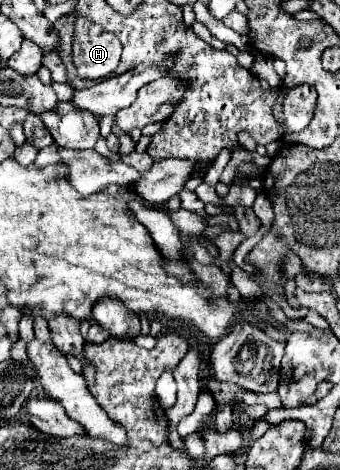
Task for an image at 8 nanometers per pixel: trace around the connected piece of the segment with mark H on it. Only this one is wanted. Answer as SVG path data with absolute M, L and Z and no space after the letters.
M76 17L74 35L74 65L82 79L104 79L120 62L122 45L116 35L106 32L100 25Z

